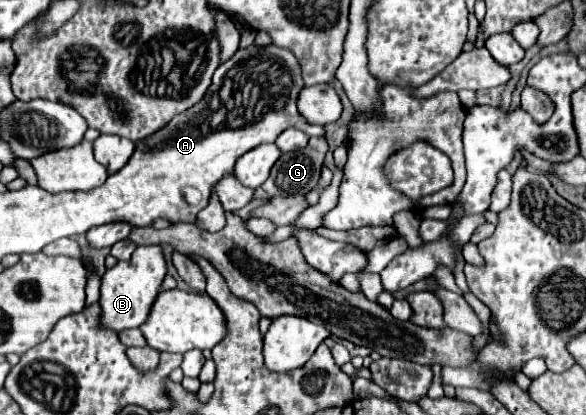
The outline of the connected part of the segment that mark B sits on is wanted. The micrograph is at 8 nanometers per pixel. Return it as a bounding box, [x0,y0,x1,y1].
[100,246,166,332]

